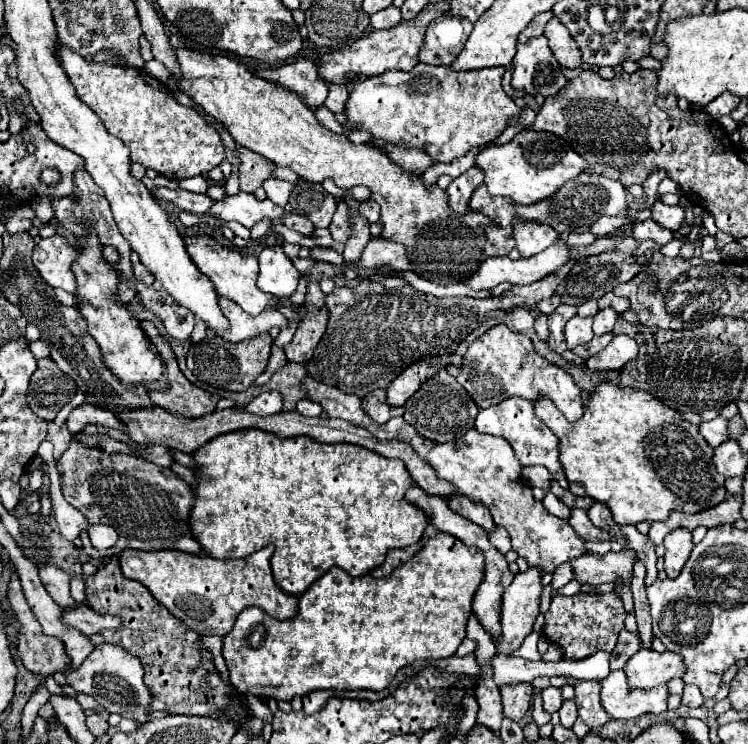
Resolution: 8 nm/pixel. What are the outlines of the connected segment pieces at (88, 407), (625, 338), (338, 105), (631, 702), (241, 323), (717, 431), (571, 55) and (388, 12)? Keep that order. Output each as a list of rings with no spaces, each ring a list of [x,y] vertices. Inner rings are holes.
[[[83,403],[81,407],[73,409],[66,425],[71,433],[77,433],[87,423],[97,423],[97,425],[103,425],[103,427],[109,427],[109,429],[123,430],[125,428],[125,425],[113,413],[103,411],[95,405],[91,405],[91,403]]]
[[[615,335],[613,341],[603,351],[589,357],[585,365],[591,371],[597,371],[597,369],[615,369],[617,371],[635,357],[637,357],[635,339],[631,339],[629,335]]]
[[[331,85],[329,87],[329,95],[327,95],[327,99],[325,99],[325,107],[329,109],[329,111],[333,111],[333,113],[343,113],[343,107],[345,107],[345,101],[347,101],[347,97],[349,97],[349,91],[347,91],[347,87],[345,85]]]
[[[611,671],[607,679],[601,681],[601,707],[613,717],[613,719],[633,719],[643,713],[661,713],[667,709],[667,687],[659,685],[649,691],[627,691],[627,679],[625,671]]]
[[[221,297],[221,309],[225,313],[225,317],[229,319],[231,327],[229,331],[219,331],[217,335],[221,335],[227,341],[245,341],[245,339],[253,339],[261,333],[269,333],[273,327],[285,329],[289,325],[289,321],[279,313],[279,311],[263,311],[261,315],[253,317],[245,311],[241,311],[241,307],[237,307],[237,303],[233,303],[231,299]]]
[[[723,417],[703,421],[699,425],[699,429],[701,429],[701,435],[707,439],[707,443],[711,443],[711,447],[717,447],[717,445],[721,445],[723,441],[729,439],[729,435],[727,435],[727,419],[723,419]]]
[[[553,17],[543,33],[549,39],[549,47],[555,55],[555,59],[563,65],[563,67],[579,67],[581,65],[581,51],[577,47],[577,43],[573,41],[573,37],[569,35],[567,27]]]
[[[387,7],[371,15],[373,29],[389,29],[389,27],[397,27],[399,23],[401,23],[401,11],[397,7]]]

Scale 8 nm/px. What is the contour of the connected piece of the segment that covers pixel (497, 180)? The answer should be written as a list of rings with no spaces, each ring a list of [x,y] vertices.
[[[521,131],[505,145],[491,145],[477,155],[475,165],[483,169],[491,195],[511,197],[519,205],[533,205],[553,197],[569,179],[577,179],[589,169],[589,163],[565,139],[545,131]]]

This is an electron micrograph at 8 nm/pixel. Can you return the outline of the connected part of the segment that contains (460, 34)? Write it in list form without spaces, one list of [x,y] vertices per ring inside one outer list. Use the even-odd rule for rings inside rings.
[[[443,15],[429,23],[419,61],[429,65],[451,65],[463,51],[471,33],[471,21],[465,17]]]

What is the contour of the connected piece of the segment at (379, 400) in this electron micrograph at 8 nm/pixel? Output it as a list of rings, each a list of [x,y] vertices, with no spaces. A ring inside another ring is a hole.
[[[377,389],[377,391],[371,391],[365,399],[363,399],[363,409],[369,417],[373,417],[377,423],[387,423],[393,415],[397,415],[401,409],[395,409],[391,407],[387,401],[385,401],[385,391],[383,389]]]

